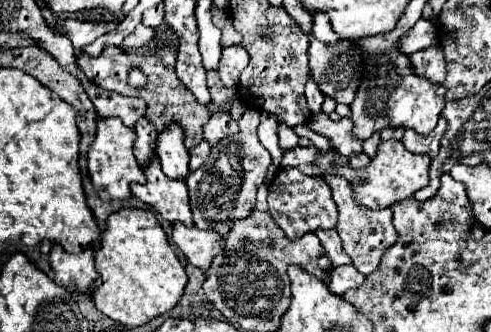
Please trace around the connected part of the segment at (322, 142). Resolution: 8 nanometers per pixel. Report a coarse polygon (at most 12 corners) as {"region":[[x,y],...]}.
{"region":[[305,129],[307,137],[319,151],[331,147],[325,135],[315,135],[315,131]]}

